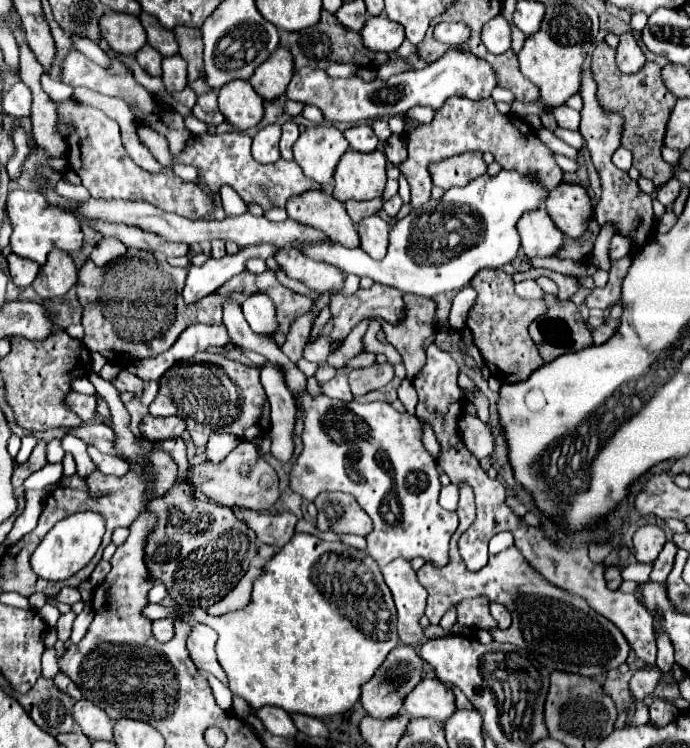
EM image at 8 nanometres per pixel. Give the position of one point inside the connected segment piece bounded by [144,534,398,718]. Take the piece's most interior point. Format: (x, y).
(298, 645)

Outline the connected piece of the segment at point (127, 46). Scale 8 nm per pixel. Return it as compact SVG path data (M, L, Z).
M112 10L100 18L100 34L114 52L126 56L134 56L146 44L146 32L140 20Z

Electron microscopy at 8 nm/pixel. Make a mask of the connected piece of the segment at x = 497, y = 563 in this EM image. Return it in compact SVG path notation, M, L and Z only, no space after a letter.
M449 542L448 554L450 562L442 570L428 562L418 570L418 580L428 590L426 616L430 624L438 624L444 612L460 600L486 596L492 602L504 604L512 614L512 626L508 630L496 630L494 640L512 642L518 648L528 650L548 670L598 676L608 670L616 670L626 662L630 644L624 634L610 620L596 614L584 598L550 584L542 574L530 568L516 546L492 556L478 572L466 570L458 542L457 545L450 545Z

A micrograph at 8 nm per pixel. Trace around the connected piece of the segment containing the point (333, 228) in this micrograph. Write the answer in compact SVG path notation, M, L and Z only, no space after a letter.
M308 190L306 194L290 198L286 212L292 220L300 220L302 224L326 232L332 242L346 248L356 248L360 244L344 204L322 190Z

